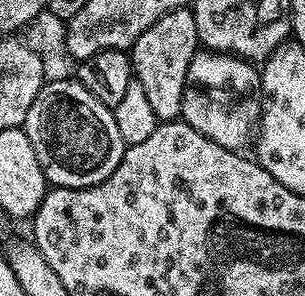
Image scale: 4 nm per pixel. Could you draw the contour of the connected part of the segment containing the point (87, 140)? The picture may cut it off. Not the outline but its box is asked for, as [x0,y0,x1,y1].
[25,79,125,189]

